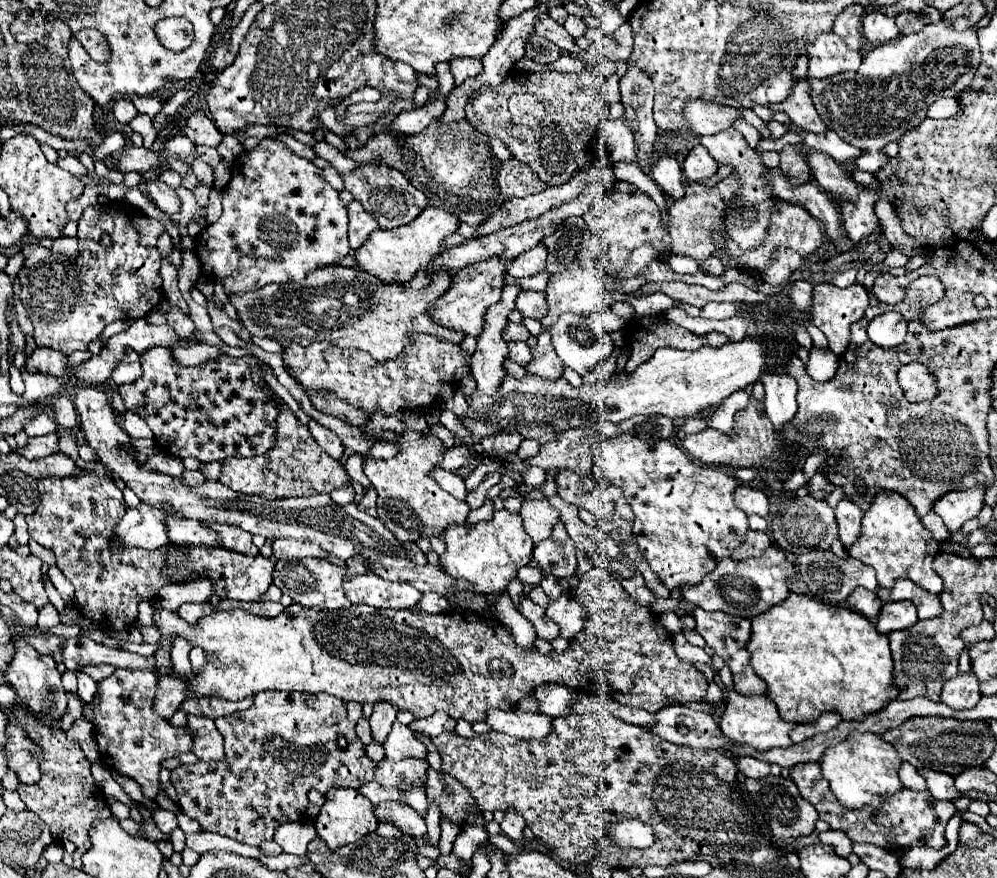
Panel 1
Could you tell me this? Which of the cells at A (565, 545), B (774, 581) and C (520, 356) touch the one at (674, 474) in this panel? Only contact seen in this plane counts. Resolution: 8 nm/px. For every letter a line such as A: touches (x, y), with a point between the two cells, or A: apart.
A: apart
B: touches (705, 575)
C: apart

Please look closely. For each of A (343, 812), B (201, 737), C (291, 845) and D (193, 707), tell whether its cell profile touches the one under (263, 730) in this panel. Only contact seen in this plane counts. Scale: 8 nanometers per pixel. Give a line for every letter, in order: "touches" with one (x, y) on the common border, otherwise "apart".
A: touches (341, 786)
B: touches (223, 746)
C: touches (285, 823)
D: touches (228, 714)

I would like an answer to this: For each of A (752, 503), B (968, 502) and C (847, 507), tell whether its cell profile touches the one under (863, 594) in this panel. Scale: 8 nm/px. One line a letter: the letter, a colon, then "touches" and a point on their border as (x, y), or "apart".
A: apart
B: apart
C: apart

